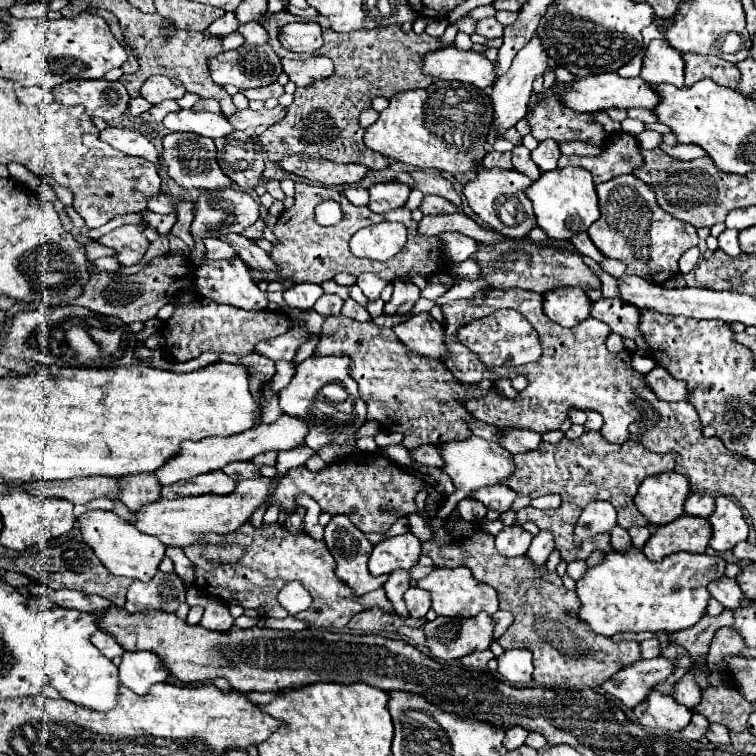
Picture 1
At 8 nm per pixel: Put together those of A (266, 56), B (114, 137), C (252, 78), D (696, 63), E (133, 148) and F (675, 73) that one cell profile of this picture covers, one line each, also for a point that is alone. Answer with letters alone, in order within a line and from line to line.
A C
B E
D
F

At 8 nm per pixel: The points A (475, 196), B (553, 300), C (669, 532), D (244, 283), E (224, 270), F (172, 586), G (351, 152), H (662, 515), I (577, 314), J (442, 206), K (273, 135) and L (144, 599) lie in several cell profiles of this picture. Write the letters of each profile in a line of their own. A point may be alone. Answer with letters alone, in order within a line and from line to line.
A
B I
C
D E
F L
G K
H
J

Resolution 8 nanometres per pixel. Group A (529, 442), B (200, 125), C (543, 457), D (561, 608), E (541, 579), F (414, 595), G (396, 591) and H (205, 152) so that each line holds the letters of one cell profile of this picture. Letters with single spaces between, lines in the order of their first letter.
A
B
C
D E
F
G
H

